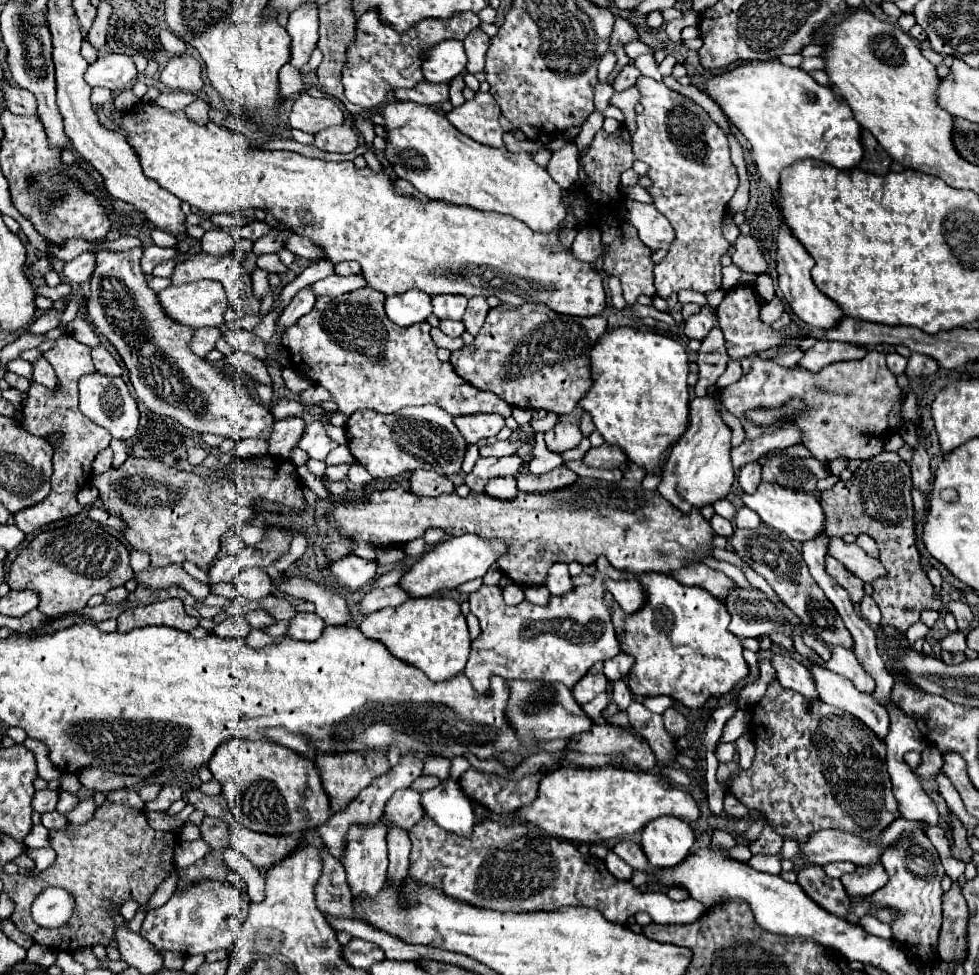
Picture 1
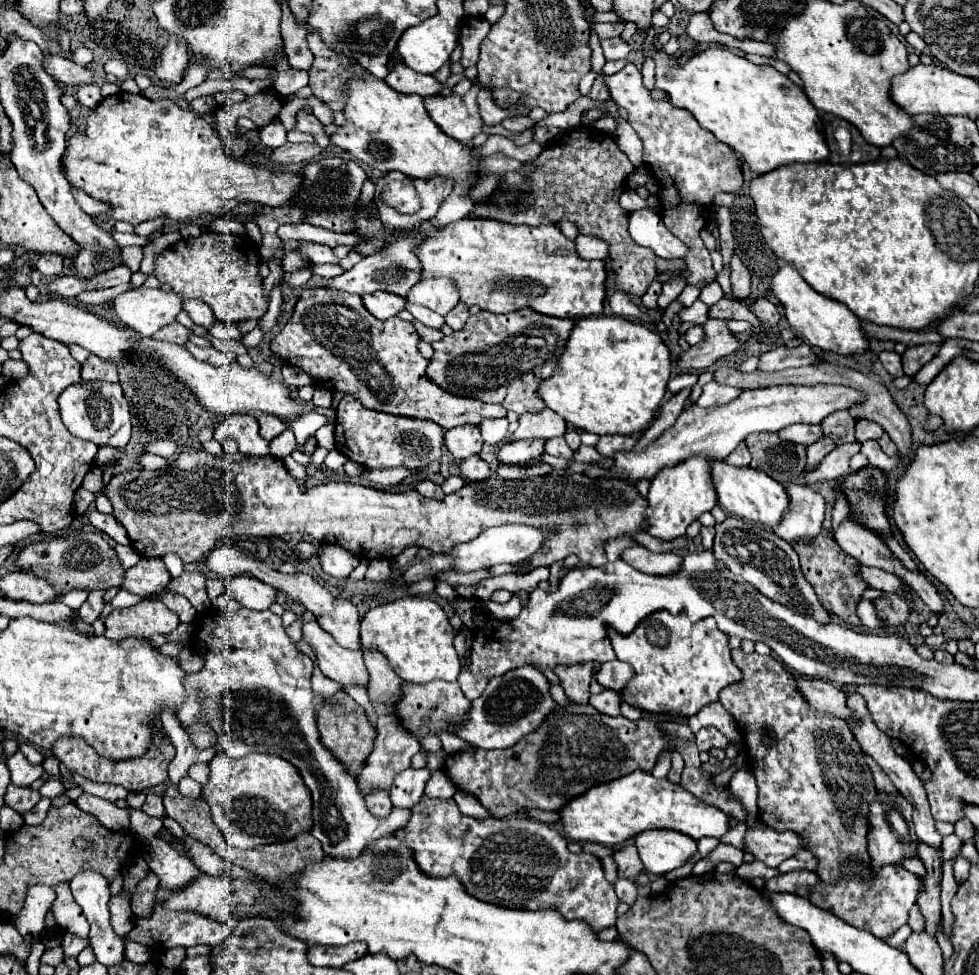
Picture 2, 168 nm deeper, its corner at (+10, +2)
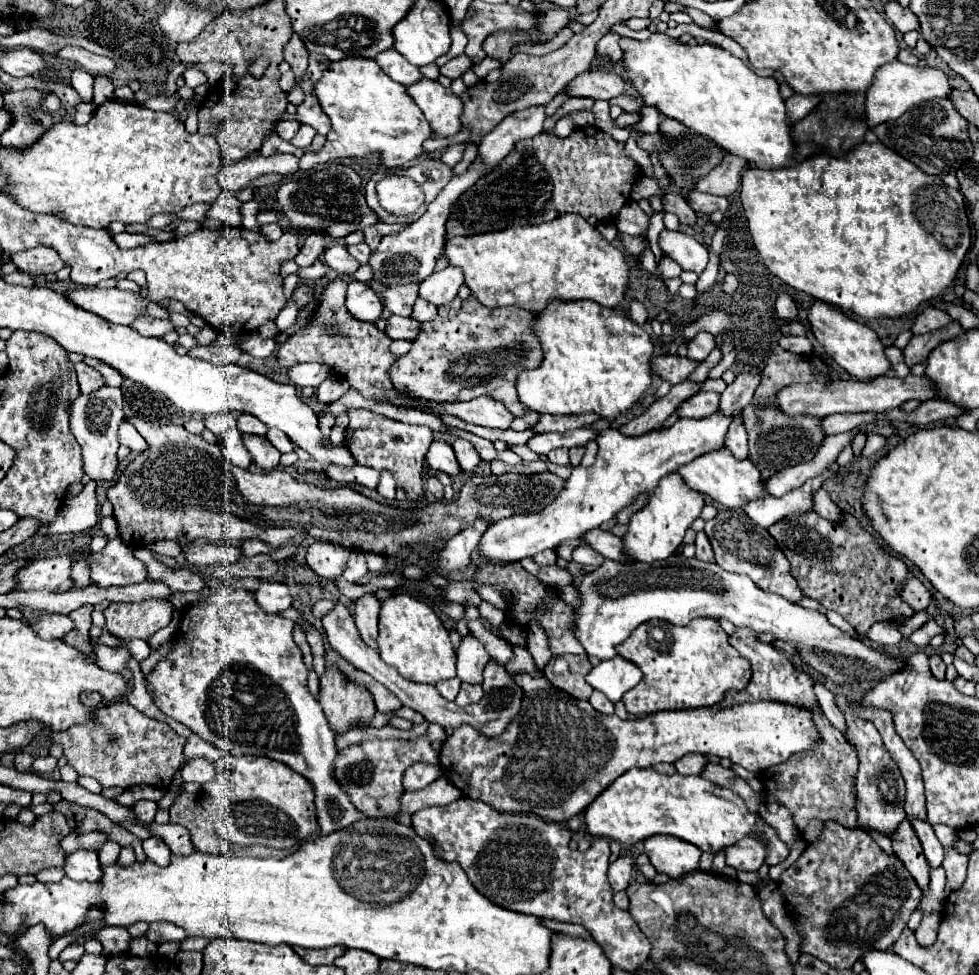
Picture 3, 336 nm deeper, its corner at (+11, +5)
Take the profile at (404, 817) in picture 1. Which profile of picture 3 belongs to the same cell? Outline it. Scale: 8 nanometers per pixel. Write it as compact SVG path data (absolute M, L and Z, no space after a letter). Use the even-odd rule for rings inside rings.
M417 762L417 764L413 764L413 766L409 766L405 770L405 774L403 774L403 788L407 792L427 788L439 776L441 776L441 768L439 766L429 766L429 764Z

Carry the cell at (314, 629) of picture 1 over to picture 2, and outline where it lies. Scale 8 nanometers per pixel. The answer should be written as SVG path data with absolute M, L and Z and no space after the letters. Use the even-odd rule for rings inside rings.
M316 621L304 623L304 641L314 649L320 671L338 685L368 687L368 671L360 651L340 647Z

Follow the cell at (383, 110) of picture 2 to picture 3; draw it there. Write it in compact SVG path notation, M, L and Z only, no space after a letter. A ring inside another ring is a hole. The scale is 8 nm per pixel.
M347 58L331 62L329 72L317 82L315 92L323 112L331 118L331 130L327 134L327 144L319 152L303 156L303 168L345 156L365 158L371 154L377 154L379 162L387 168L399 168L425 154L423 144L433 132L423 112L411 100L407 88L385 76L375 60Z

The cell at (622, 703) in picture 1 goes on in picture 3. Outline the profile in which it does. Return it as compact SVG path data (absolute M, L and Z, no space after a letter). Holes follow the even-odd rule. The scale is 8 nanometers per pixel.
M593 690L593 694L591 694L589 702L593 704L593 708L595 708L595 710L599 710L599 712L603 712L603 714L613 714L613 702L611 702L611 700L607 700L607 696L605 696L603 692Z

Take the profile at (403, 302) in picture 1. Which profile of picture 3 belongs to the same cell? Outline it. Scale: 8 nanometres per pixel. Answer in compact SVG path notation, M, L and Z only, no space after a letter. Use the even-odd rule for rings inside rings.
M351 282L349 292L347 292L347 308L359 320L377 322L385 306L371 286L363 282Z

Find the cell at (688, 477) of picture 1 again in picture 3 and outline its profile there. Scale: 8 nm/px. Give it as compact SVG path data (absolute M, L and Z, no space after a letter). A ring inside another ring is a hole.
M671 472L665 478L661 478L657 488L649 496L649 502L631 516L629 532L623 536L629 560L655 562L671 556L683 544L683 536L687 528L701 514L703 506L705 506L705 496L697 490L691 490L677 472L675 474Z

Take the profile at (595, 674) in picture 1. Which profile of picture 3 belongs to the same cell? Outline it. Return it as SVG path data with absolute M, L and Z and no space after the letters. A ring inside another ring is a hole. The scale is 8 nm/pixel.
M565 654L565 656L553 656L543 668L543 674L559 690L575 698L587 700L593 692L593 688L585 682L585 676L589 674L591 668L593 666L587 654Z

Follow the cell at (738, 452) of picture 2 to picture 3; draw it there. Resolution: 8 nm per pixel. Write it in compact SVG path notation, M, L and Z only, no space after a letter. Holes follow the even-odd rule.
M743 422L739 424L731 424L731 432L727 432L727 448L731 450L731 454L737 458L737 460L743 460L747 458L747 432L743 428Z

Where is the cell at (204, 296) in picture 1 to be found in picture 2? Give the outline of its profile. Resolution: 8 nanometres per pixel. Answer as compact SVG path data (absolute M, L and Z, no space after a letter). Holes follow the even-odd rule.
M128 289L112 299L114 315L130 329L144 337L152 337L158 329L174 323L174 317L182 311L184 299L174 291L162 289Z

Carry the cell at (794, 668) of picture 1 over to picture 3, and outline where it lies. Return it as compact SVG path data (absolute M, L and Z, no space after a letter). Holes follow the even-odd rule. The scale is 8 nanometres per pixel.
M835 694L835 704L839 708L843 708L843 716L847 720L849 726L849 734L847 740L857 748L859 754L859 772L857 772L857 812L859 812L859 828L865 834L871 832L881 832L885 836L893 836L899 822L903 822L907 818L905 808L903 808L903 796L905 796L905 788L903 788L903 776L895 764L895 760L891 760L891 754L887 752L887 748L883 746L883 740L877 732L877 728L871 724L871 720L859 718L855 714L855 702L851 702L849 696L843 694Z

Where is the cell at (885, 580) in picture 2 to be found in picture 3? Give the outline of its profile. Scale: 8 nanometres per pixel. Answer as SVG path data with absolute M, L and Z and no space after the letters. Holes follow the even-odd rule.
M907 576L907 580L903 582L903 592L899 592L901 600L907 602L915 612L919 610L925 610L929 606L929 600L931 600L931 592L927 590L927 586L917 580L915 576Z

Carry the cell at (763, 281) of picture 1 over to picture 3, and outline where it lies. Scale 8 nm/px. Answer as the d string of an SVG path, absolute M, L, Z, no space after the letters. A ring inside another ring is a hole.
M781 294L777 298L777 314L779 314L779 318L785 318L785 320L795 320L797 318L797 308L795 308L789 294Z

